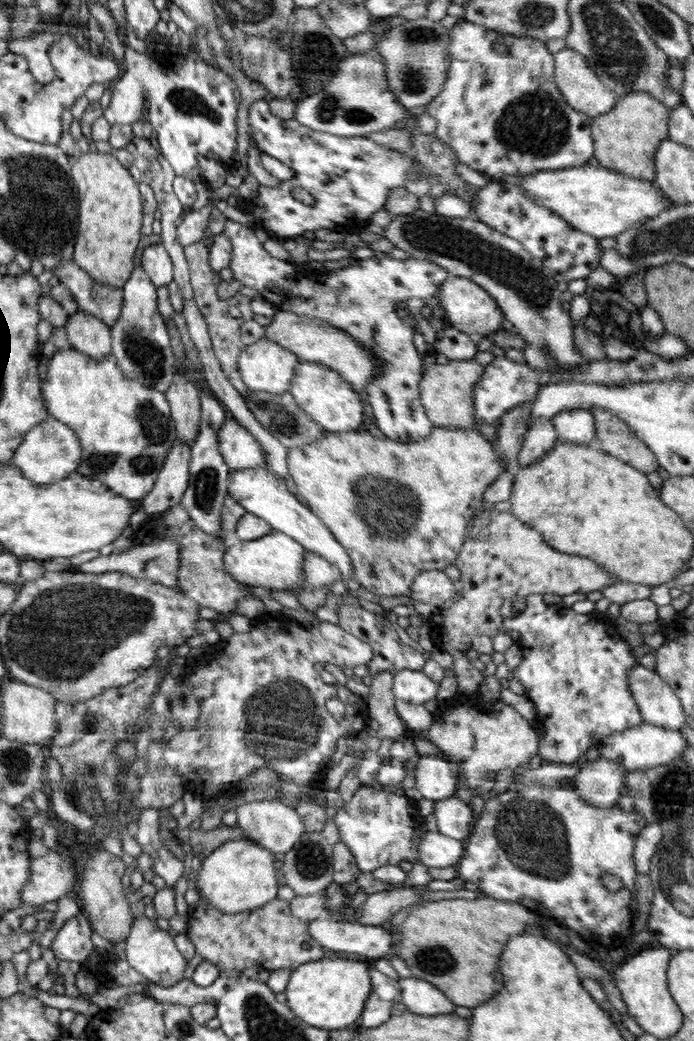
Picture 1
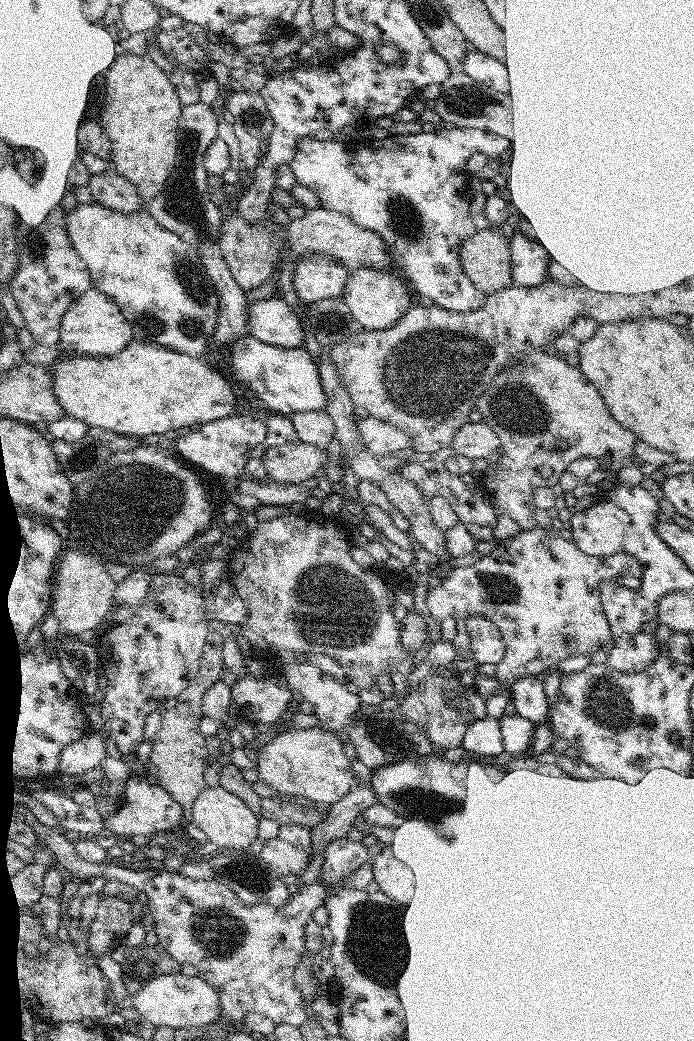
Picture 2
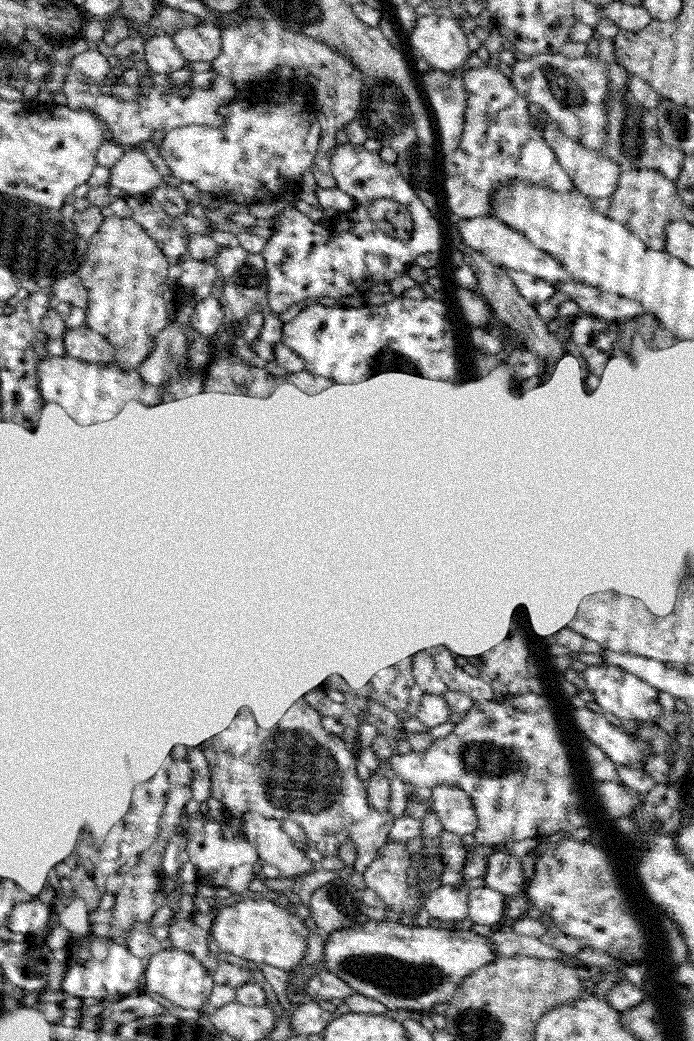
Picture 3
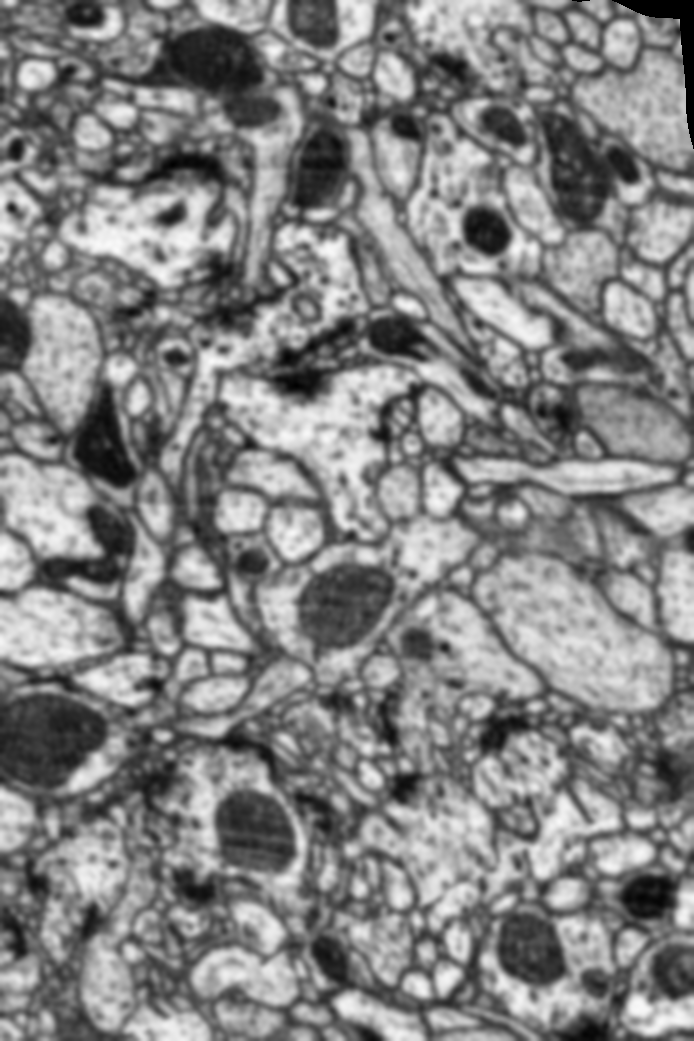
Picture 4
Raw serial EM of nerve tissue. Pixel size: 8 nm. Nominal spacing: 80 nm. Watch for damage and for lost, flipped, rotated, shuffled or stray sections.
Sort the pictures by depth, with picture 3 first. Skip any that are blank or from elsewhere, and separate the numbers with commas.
3, 2, 4, 1

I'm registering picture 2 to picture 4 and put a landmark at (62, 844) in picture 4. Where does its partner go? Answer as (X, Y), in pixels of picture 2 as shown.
(140, 618)

